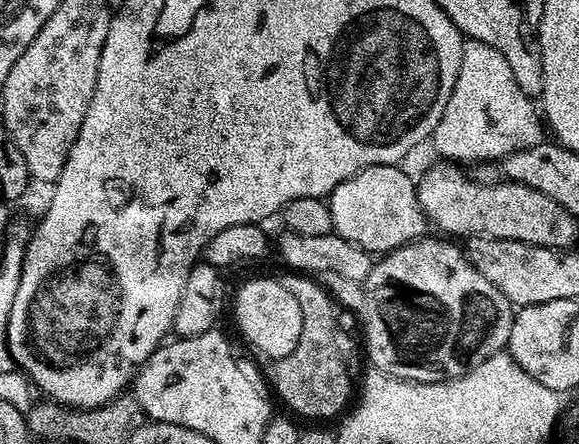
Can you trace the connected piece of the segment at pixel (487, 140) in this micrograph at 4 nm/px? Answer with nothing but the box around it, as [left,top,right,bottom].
[455,41,544,164]

